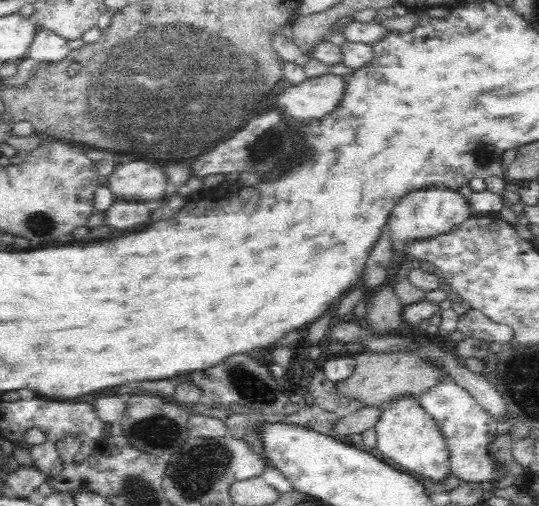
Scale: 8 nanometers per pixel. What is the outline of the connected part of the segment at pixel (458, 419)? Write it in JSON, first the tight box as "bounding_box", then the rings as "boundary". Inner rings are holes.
{"bounding_box":[421,382,506,482],"boundary":[[[443,382],[421,395],[423,410],[440,427],[449,448],[452,474],[461,482],[503,481],[506,469],[500,469],[492,463],[488,446],[498,434],[497,422],[480,407],[479,402],[464,387],[454,382]]]}

